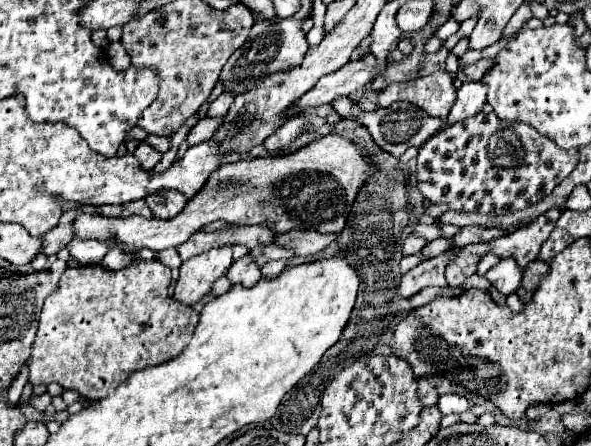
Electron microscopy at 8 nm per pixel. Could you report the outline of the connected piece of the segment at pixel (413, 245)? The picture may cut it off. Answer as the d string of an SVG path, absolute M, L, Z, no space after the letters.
M410 235L410 237L406 239L406 245L404 245L404 255L418 253L426 243L428 243L428 241L426 241L424 237L420 237L420 235Z

